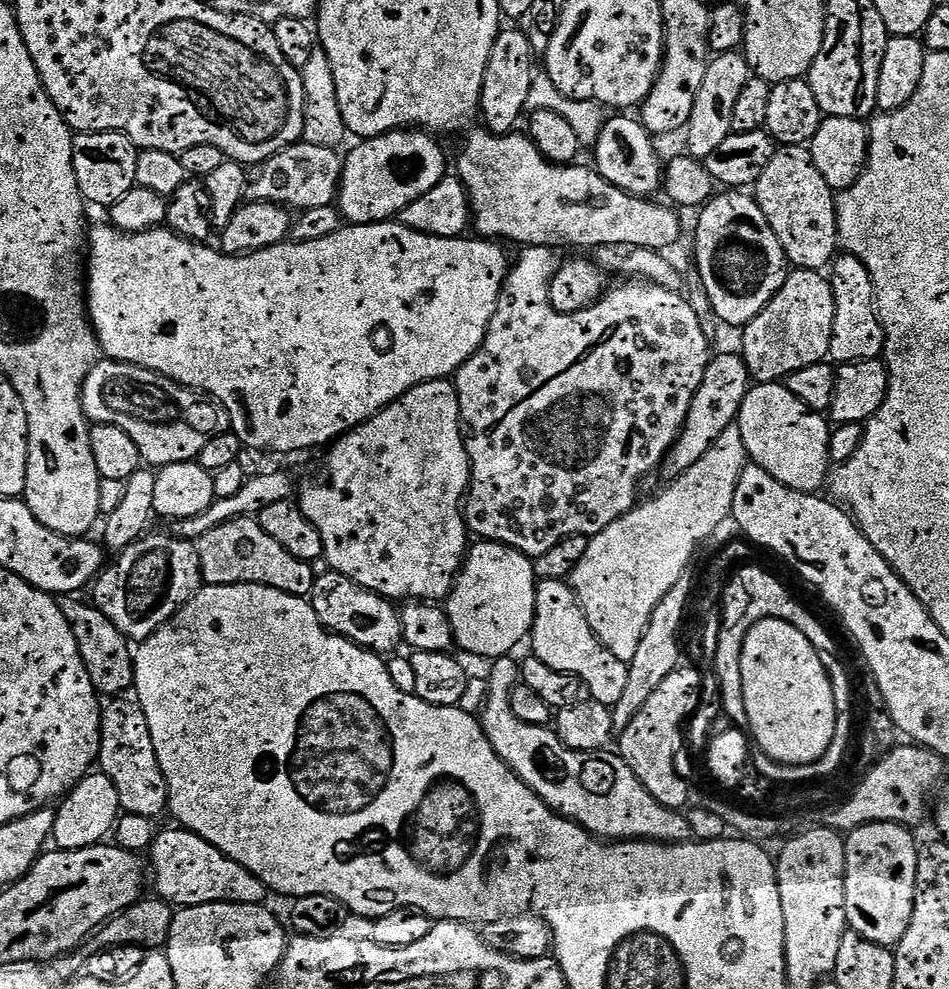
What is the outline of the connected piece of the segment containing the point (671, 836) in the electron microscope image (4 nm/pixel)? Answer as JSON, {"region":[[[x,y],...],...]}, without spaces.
{"region":[[[504,654],[500,661],[492,668],[492,677],[488,680],[488,701],[484,704],[484,716],[482,715],[482,727],[486,738],[490,742],[490,746],[494,746],[494,750],[502,758],[502,762],[506,762],[506,766],[510,766],[510,770],[522,782],[526,782],[526,786],[530,786],[530,790],[534,790],[534,794],[538,794],[538,798],[545,800],[549,806],[553,808],[560,816],[564,816],[567,820],[573,820],[576,824],[581,824],[587,832],[591,832],[593,836],[605,842],[627,842],[629,840],[650,840],[653,842],[663,842],[665,844],[678,844],[687,841],[691,837],[691,828],[688,825],[688,817],[683,811],[675,808],[667,808],[662,806],[662,802],[658,802],[658,798],[654,798],[650,794],[650,790],[646,790],[646,786],[642,786],[642,782],[634,774],[634,770],[630,770],[630,766],[621,758],[615,751],[603,750],[596,752],[579,752],[578,750],[570,749],[560,740],[557,733],[550,727],[539,728],[536,724],[523,724],[518,717],[512,713],[512,691],[516,688],[516,679],[519,678],[520,672],[522,676],[522,668],[511,660],[511,655]]]}

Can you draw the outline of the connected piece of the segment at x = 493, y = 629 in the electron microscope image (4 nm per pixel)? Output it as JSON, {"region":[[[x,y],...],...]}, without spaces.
{"region":[[[494,540],[476,542],[468,549],[452,592],[446,597],[446,611],[452,619],[452,634],[472,648],[512,650],[529,639],[536,617],[538,575],[531,559],[519,547]]]}

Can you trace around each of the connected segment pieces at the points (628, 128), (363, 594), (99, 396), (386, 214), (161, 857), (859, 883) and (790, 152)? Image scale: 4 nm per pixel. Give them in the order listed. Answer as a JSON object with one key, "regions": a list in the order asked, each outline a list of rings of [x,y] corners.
{"regions":[[[[616,114],[613,118],[605,119],[604,128],[600,131],[600,137],[597,138],[594,151],[596,151],[596,164],[594,163],[595,171],[600,173],[604,180],[608,180],[614,186],[618,186],[623,192],[628,192],[632,196],[641,198],[655,197],[655,192],[659,193],[662,188],[662,160],[660,164],[660,156],[656,153],[656,148],[653,137],[646,131],[644,125],[639,119],[630,117],[628,114]]],[[[321,571],[312,587],[310,603],[323,628],[337,634],[350,634],[351,639],[370,652],[389,654],[396,647],[401,647],[404,631],[400,625],[397,605],[376,592],[358,586],[358,582],[354,582],[346,574]]],[[[101,359],[88,372],[84,387],[80,389],[80,401],[84,407],[84,415],[92,424],[113,424],[118,430],[126,430],[140,451],[140,459],[148,466],[177,464],[186,459],[184,452],[184,419],[193,416],[196,420],[221,419],[222,409],[219,404],[206,398],[205,393],[176,384],[170,378],[158,375],[137,364],[123,364],[117,360]]],[[[397,130],[388,132],[384,136],[373,136],[365,139],[344,160],[344,172],[340,176],[340,191],[338,193],[338,207],[341,217],[349,225],[379,224],[399,217],[400,212],[410,202],[422,198],[426,190],[434,190],[438,182],[444,179],[444,152],[432,140],[433,137],[424,130]]],[[[171,827],[165,832],[157,831],[146,852],[150,861],[150,880],[156,883],[155,895],[159,899],[165,900],[176,910],[207,904],[263,905],[267,901],[264,899],[269,899],[270,893],[262,878],[246,870],[246,866],[222,854],[222,850],[206,842],[206,838],[186,828]]],[[[867,824],[847,833],[844,841],[844,909],[848,927],[861,940],[895,949],[914,914],[916,901],[916,871],[918,870],[918,843],[902,824]]],[[[790,144],[777,147],[770,166],[762,170],[762,178],[754,186],[754,199],[766,214],[770,230],[778,234],[784,257],[793,269],[820,272],[827,269],[838,255],[838,226],[836,225],[836,196],[826,178],[818,174],[811,151]]]]}

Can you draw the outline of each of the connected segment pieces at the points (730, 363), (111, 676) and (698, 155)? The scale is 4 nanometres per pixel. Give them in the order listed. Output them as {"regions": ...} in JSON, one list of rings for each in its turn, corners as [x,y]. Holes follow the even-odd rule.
{"regions":[[[[724,354],[722,356],[713,355],[708,361],[708,369],[702,378],[702,386],[694,394],[694,402],[688,411],[688,417],[684,423],[680,436],[672,443],[672,449],[664,457],[662,472],[668,475],[668,478],[681,476],[726,430],[730,425],[737,423],[740,407],[744,401],[745,395],[751,385],[752,379],[748,373],[748,367],[745,366],[743,357],[739,354]]],[[[69,594],[59,601],[62,614],[72,625],[72,633],[78,642],[78,650],[82,654],[82,662],[86,662],[86,670],[94,682],[97,693],[104,698],[116,698],[133,687],[134,684],[134,652],[128,637],[123,636],[102,614],[102,610],[88,604],[76,604],[77,597]],[[128,647],[130,647],[128,649]],[[108,696],[108,697],[107,697]]],[[[743,51],[722,52],[709,59],[706,78],[702,78],[702,86],[698,86],[698,98],[694,98],[694,110],[690,110],[686,125],[687,155],[704,162],[708,155],[732,135],[730,117],[734,115],[734,102],[738,102],[738,94],[742,94],[742,86],[746,86],[749,78],[748,57]]]]}

